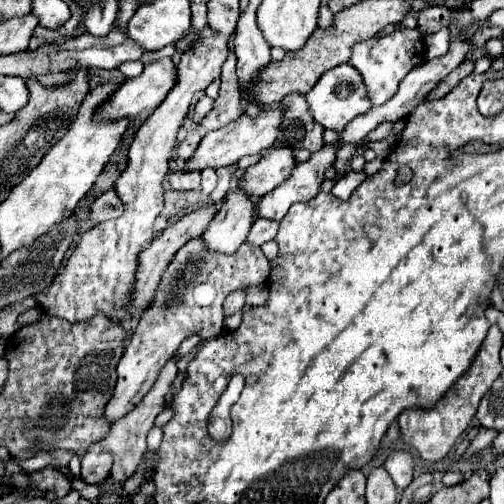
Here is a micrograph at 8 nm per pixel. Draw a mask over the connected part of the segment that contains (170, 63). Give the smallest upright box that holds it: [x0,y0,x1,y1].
[96,58,176,120]

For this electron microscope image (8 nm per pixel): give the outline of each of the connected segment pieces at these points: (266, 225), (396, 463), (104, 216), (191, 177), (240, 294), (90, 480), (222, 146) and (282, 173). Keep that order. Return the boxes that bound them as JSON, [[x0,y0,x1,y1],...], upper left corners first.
[[246,218,278,246],[384,452,414,490],[90,190,124,224],[170,172,200,190],[224,290,244,316],[80,444,112,484],[186,104,286,170],[240,148,296,198]]

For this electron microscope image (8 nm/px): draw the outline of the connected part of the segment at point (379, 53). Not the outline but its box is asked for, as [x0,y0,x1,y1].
[348,28,424,106]

